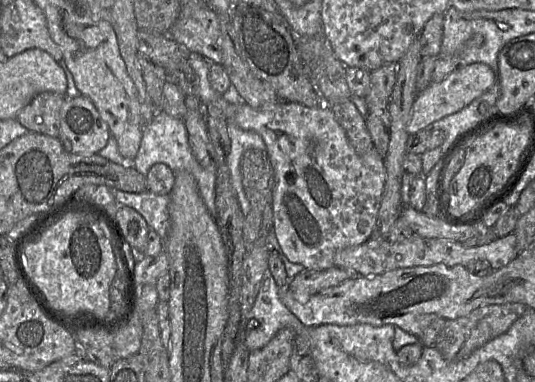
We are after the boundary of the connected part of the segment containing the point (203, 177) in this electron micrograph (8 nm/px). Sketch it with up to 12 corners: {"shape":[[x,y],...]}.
{"shape":[[163,110],[127,162],[142,175],[157,163],[197,181],[216,213],[216,174],[195,159],[184,119]]}

